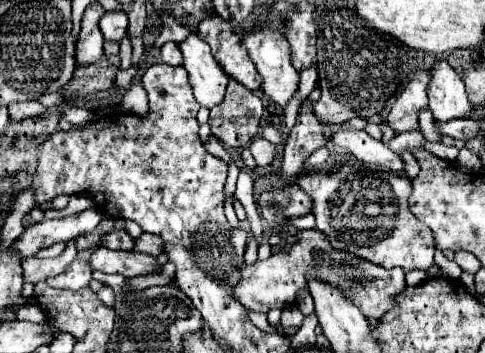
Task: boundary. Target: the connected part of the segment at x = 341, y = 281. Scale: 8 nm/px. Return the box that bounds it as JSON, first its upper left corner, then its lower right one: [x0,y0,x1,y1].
[237,230,405,318]

